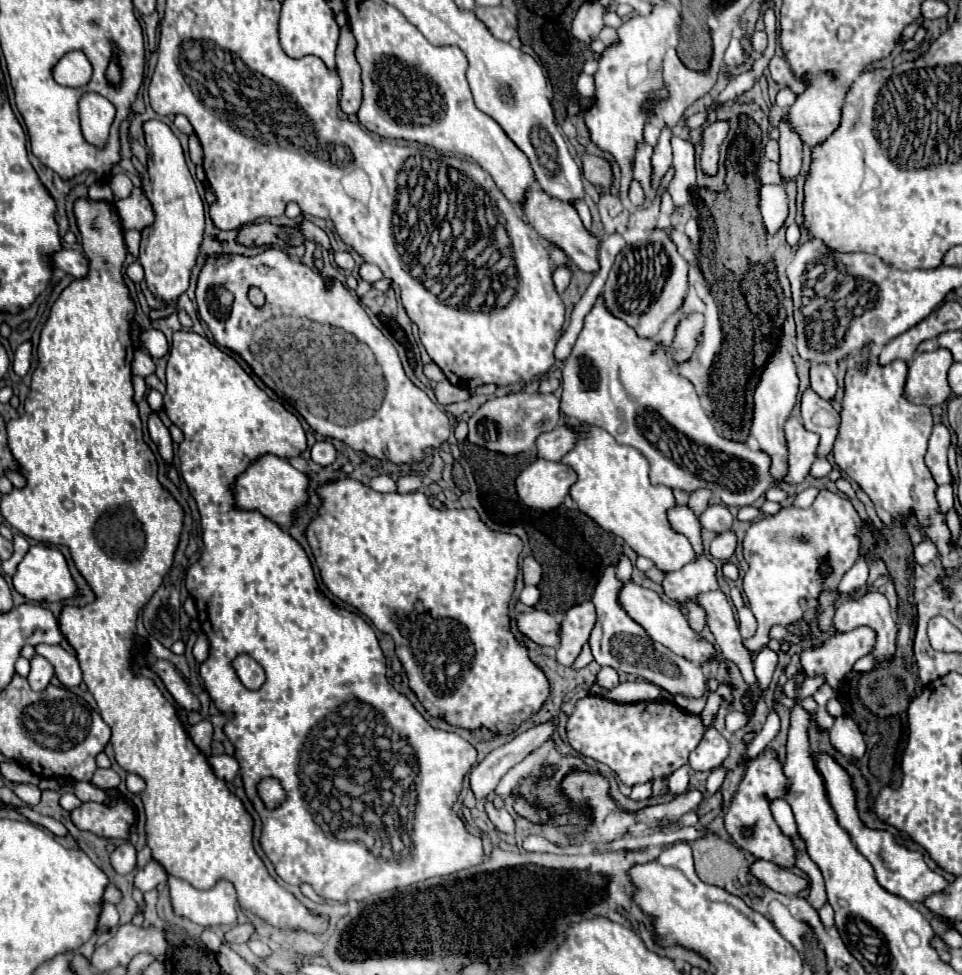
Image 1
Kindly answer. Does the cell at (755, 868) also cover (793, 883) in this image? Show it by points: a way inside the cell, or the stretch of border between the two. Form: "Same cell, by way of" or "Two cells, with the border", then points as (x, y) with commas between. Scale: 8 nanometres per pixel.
Same cell, by way of (783, 886)

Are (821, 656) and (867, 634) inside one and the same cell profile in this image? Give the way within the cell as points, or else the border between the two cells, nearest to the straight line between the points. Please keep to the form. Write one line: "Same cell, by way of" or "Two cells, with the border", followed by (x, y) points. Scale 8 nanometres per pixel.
Same cell, by way of (834, 647)

